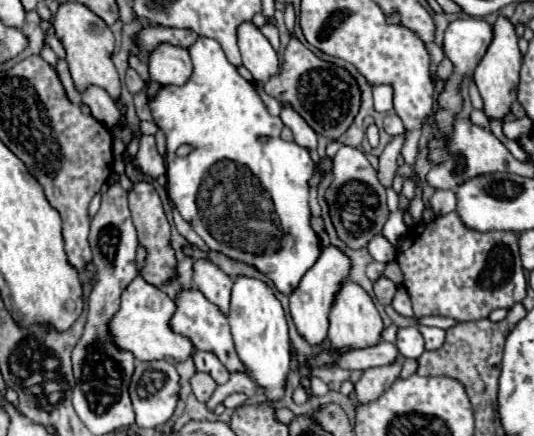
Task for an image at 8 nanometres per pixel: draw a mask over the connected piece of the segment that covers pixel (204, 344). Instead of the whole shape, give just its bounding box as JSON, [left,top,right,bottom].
[170,287,248,373]

